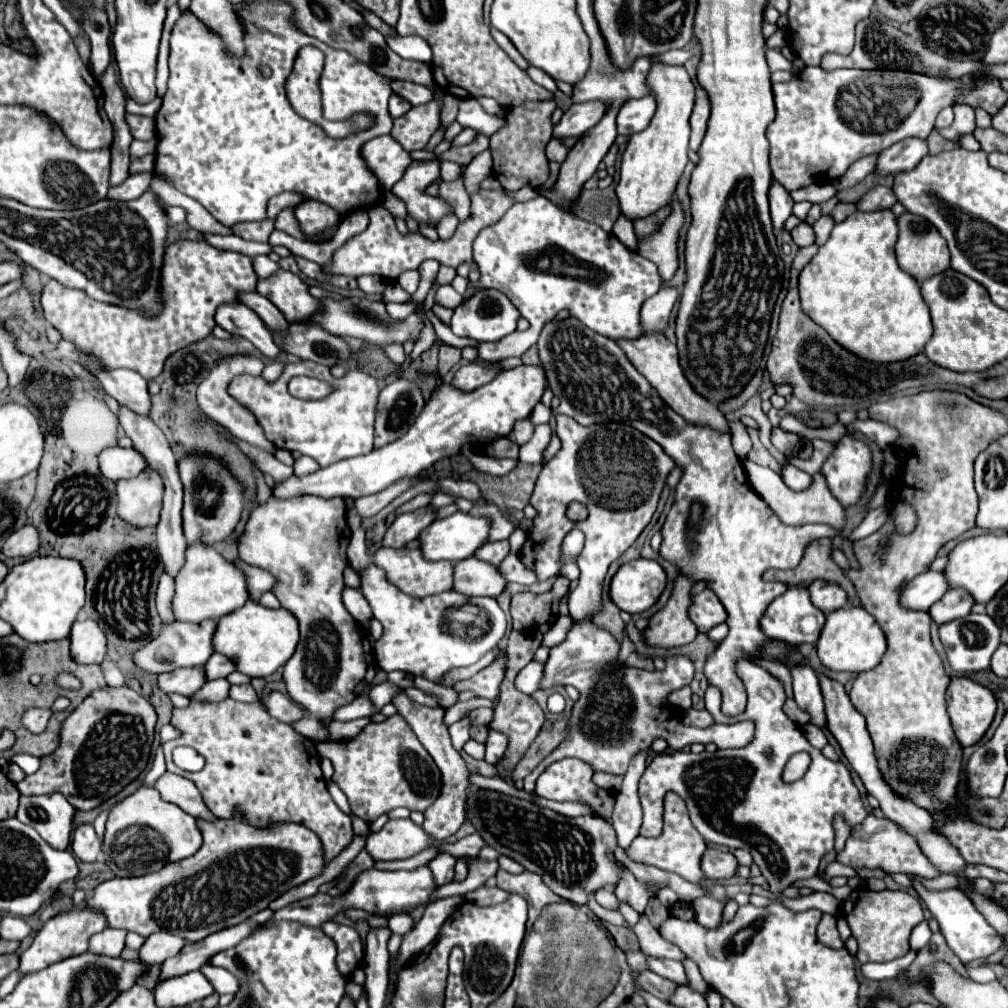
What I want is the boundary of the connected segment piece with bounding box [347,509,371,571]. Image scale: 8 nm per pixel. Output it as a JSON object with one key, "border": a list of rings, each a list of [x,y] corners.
{"border":[[[349,509],[347,521],[349,521],[351,533],[353,533],[349,549],[347,549],[347,557],[349,557],[351,567],[355,571],[359,571],[363,565],[371,563],[371,557],[367,555],[367,547],[365,547],[365,529],[361,527],[361,517],[359,517],[359,513],[355,509]]]}

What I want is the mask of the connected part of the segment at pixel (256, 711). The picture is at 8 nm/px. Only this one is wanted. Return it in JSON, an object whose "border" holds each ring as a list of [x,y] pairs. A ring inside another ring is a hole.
{"border":[[[191,699],[189,707],[185,709],[173,709],[171,721],[175,729],[181,731],[181,735],[173,741],[163,743],[163,753],[167,761],[167,771],[181,775],[185,779],[191,779],[197,789],[203,795],[205,805],[213,811],[215,817],[219,819],[231,819],[235,813],[241,813],[245,823],[253,827],[271,827],[273,823],[299,823],[309,829],[321,839],[323,843],[323,855],[325,863],[335,859],[353,839],[353,827],[351,827],[351,817],[347,817],[331,799],[327,791],[327,783],[323,781],[321,767],[319,767],[319,755],[315,751],[315,743],[299,735],[291,725],[285,725],[277,719],[273,719],[267,709],[263,707],[263,701],[255,703],[241,703],[235,699],[225,699],[219,703],[201,703],[197,699]],[[179,745],[193,747],[199,751],[207,763],[203,771],[199,773],[189,773],[181,771],[173,759],[171,751]]]}

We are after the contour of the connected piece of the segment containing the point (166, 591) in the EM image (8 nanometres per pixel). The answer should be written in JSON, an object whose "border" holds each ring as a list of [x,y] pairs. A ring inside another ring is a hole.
{"border":[[[163,573],[161,581],[159,581],[159,587],[157,587],[157,611],[161,615],[161,621],[163,623],[173,623],[173,611],[171,611],[171,599],[175,595],[175,587],[173,587],[173,581],[169,579],[169,575]]]}

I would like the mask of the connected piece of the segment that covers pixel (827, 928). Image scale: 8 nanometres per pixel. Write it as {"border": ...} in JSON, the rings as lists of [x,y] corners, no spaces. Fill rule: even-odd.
{"border":[[[823,915],[821,923],[817,927],[817,937],[823,945],[831,947],[831,949],[843,949],[845,943],[841,941],[839,933],[837,933],[837,925],[835,925],[835,917],[831,915]]]}

